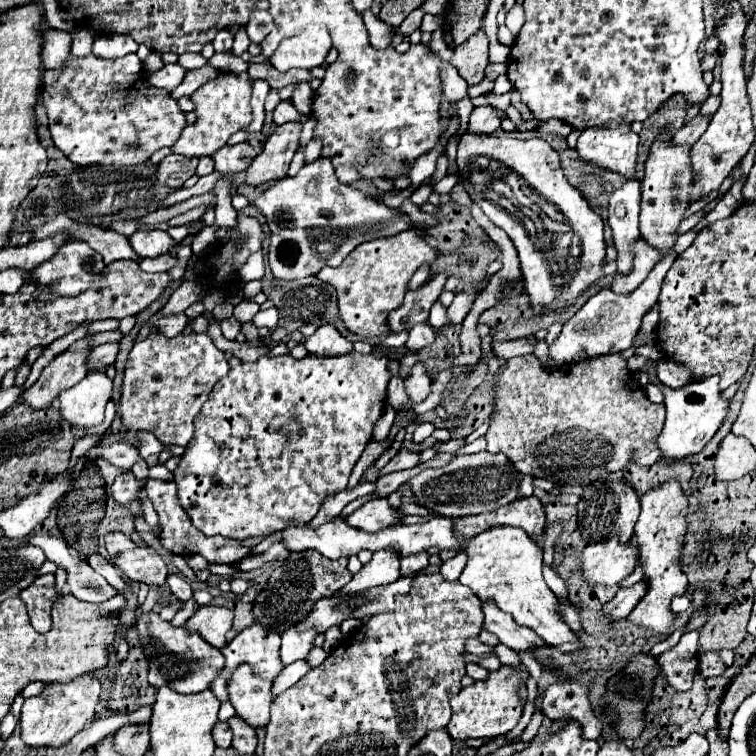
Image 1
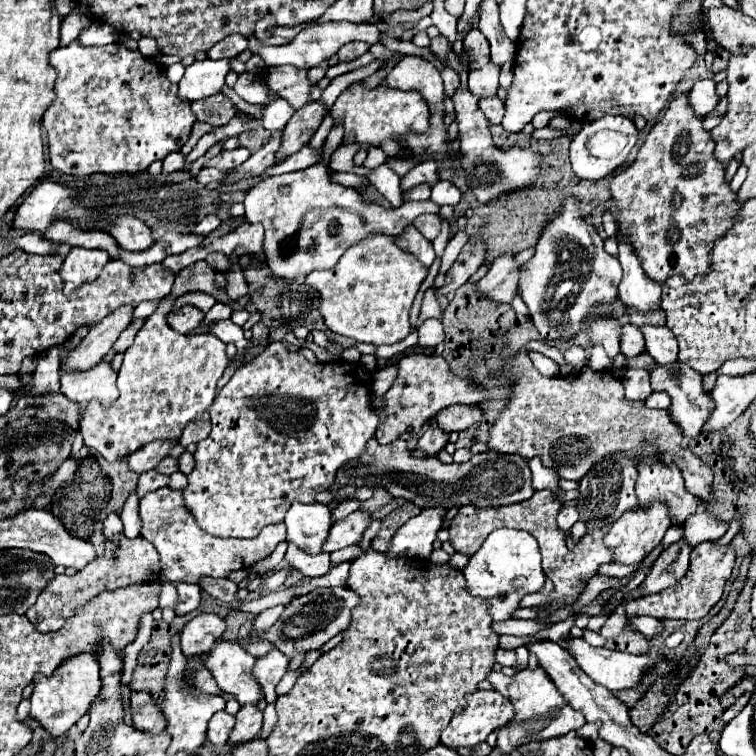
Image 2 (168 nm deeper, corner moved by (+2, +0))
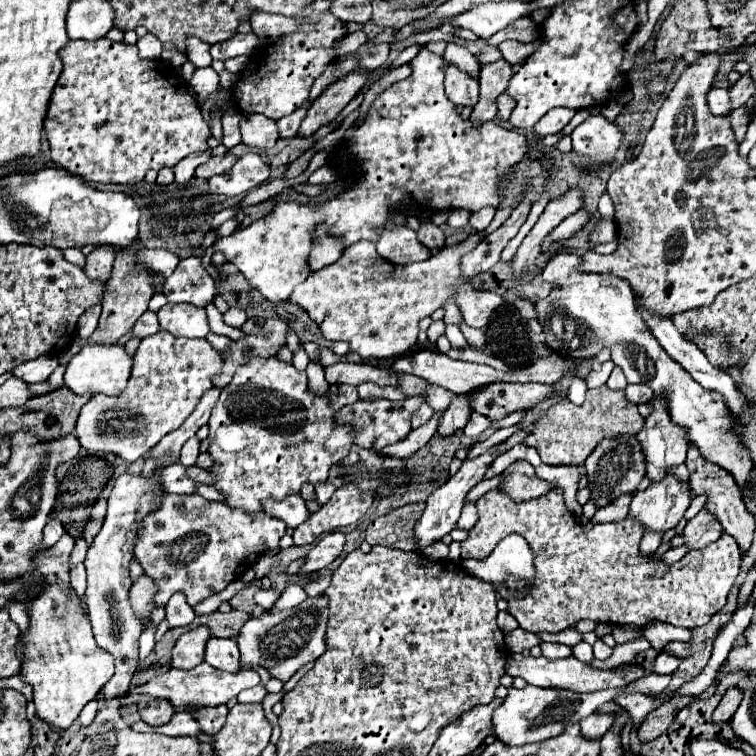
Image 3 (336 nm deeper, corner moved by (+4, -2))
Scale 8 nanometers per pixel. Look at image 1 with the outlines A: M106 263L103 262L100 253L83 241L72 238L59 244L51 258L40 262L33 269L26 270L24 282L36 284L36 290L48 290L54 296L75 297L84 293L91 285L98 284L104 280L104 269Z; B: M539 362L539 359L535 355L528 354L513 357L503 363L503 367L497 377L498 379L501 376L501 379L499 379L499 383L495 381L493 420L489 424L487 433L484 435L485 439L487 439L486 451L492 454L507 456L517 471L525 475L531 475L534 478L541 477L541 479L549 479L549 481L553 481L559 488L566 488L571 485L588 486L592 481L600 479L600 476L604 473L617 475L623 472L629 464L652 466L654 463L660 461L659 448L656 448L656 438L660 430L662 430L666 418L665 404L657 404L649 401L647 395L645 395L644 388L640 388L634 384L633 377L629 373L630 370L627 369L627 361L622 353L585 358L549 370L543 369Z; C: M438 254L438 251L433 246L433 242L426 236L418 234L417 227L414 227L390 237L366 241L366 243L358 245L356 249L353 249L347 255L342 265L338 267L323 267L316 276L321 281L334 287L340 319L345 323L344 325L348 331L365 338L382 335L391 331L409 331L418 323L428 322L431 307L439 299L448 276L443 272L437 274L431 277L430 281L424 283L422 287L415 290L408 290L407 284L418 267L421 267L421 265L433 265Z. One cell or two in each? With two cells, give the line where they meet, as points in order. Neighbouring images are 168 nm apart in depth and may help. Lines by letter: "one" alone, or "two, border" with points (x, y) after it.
A: one
B: one
C: two, border (408, 290), (404, 294), (402, 302), (386, 316), (386, 324), (390, 331)

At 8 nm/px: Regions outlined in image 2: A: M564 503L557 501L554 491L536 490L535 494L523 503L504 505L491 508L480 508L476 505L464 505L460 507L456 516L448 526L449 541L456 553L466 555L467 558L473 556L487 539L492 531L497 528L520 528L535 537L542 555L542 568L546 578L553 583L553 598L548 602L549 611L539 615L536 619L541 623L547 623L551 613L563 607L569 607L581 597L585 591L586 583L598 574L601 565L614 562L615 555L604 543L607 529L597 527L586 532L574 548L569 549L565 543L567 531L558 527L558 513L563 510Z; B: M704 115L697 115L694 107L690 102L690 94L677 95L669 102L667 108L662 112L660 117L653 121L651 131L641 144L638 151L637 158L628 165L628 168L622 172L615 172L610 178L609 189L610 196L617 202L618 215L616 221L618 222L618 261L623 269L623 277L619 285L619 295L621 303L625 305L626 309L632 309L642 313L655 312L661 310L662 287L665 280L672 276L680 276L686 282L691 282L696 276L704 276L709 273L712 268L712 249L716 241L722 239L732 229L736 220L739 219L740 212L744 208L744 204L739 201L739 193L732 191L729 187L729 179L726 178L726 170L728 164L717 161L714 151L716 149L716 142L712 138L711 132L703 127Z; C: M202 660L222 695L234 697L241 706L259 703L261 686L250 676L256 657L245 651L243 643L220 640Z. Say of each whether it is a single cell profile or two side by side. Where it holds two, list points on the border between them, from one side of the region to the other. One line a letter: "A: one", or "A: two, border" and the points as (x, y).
A: one
B: two, border (619, 238), (624, 237), (629, 242), (644, 273), (650, 279), (660, 284)
C: one

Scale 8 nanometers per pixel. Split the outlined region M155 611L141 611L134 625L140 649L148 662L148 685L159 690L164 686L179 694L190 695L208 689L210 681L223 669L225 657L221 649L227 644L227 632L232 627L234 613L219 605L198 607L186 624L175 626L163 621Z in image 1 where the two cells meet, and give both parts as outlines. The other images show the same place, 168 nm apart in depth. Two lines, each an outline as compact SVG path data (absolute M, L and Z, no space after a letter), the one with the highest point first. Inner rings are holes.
M219 605L198 607L193 616L186 621L187 629L197 632L209 645L222 649L227 644L227 632L232 627L234 613Z
M141 611L134 625L140 649L148 662L148 685L159 690L164 686L179 694L190 695L208 689L210 681L223 669L225 657L220 649L209 645L197 632L191 632L186 624L175 626L163 621L155 611Z

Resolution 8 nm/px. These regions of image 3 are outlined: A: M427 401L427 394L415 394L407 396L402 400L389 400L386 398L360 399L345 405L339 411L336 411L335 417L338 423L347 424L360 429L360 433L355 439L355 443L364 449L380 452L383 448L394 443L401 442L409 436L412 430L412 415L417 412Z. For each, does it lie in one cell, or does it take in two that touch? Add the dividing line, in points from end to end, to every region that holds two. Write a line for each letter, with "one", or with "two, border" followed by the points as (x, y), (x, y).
A: one

